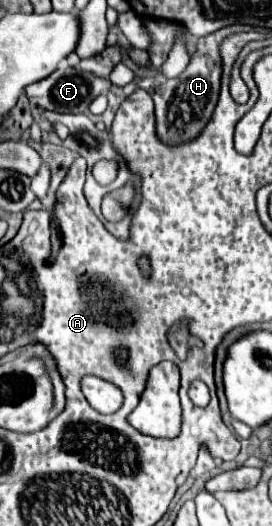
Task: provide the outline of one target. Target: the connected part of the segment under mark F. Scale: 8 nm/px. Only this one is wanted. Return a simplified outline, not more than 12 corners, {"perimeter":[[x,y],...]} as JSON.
{"perimeter":[[61,64],[27,86],[31,106],[87,112],[111,80]]}

